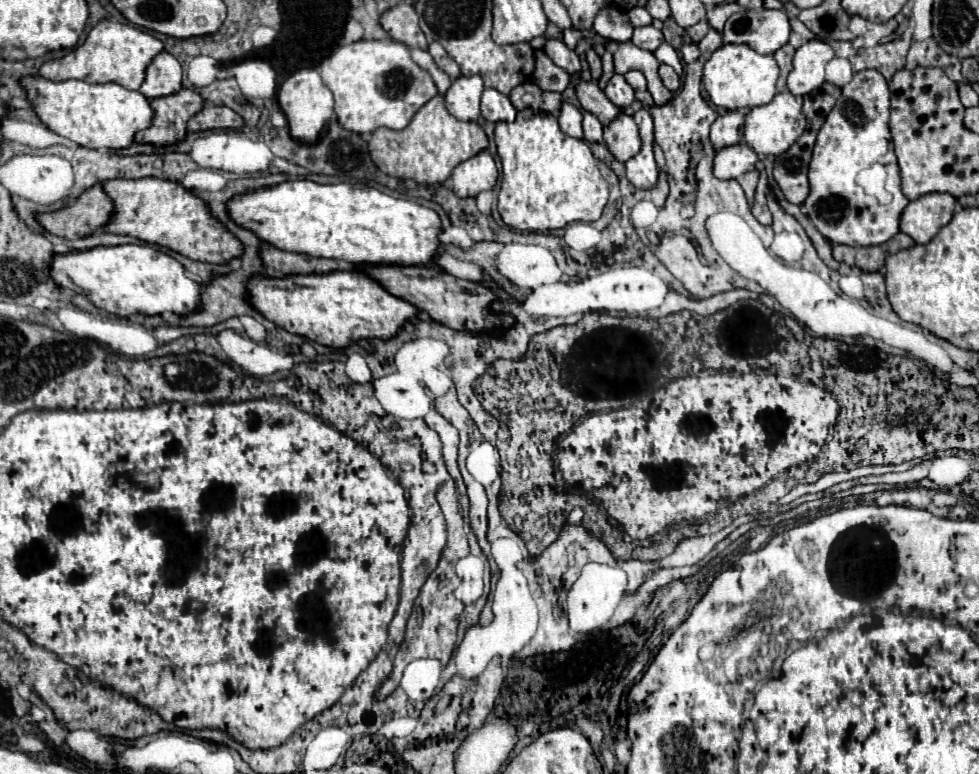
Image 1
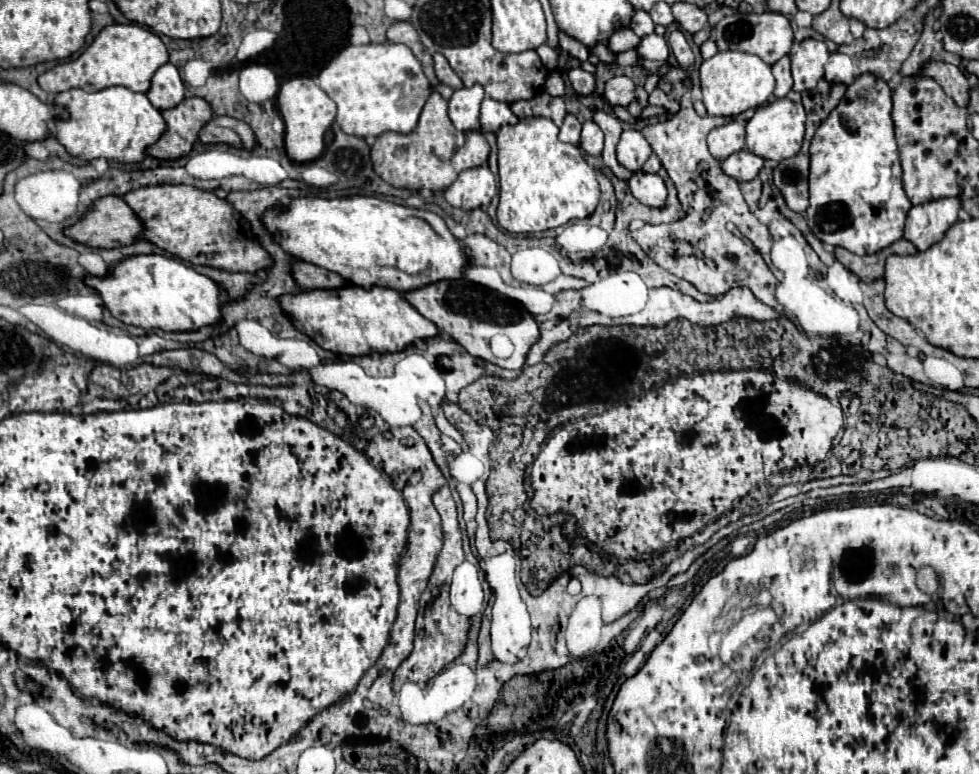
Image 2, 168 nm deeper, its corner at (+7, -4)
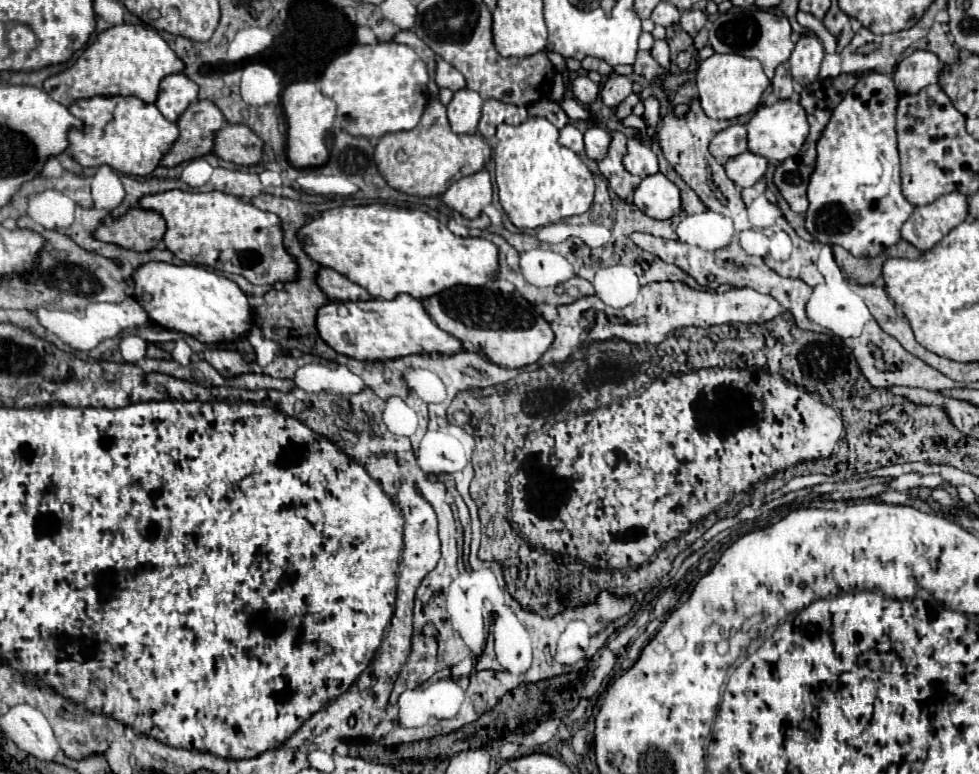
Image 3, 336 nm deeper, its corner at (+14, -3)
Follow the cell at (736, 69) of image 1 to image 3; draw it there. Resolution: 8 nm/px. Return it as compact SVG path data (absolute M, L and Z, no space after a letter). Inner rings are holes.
M718 55L702 61L696 71L696 87L700 93L700 103L710 119L736 119L740 115L752 113L760 107L762 93L768 89L770 79L762 71L758 59L746 59L742 55Z

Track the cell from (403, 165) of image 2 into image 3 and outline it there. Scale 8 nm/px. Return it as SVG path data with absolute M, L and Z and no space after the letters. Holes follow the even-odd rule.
M432 99L426 105L418 127L388 133L378 141L374 161L390 187L416 197L438 197L454 181L482 171L490 161L490 153L492 149L482 135L456 135L450 129L446 107L438 99Z

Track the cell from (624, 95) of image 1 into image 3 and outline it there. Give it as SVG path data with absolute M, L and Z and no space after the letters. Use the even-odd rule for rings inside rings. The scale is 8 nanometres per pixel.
M612 75L612 77L608 77L606 85L602 87L600 97L602 97L604 105L616 107L616 105L620 105L630 93L632 93L632 79L630 79L630 77L624 77L624 75Z

